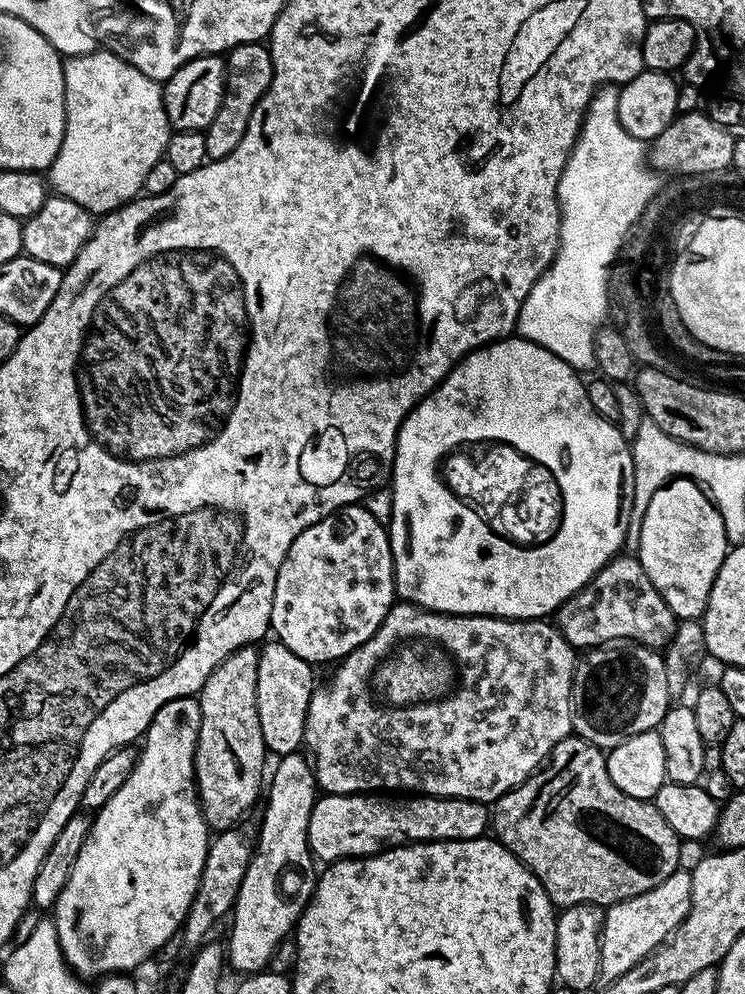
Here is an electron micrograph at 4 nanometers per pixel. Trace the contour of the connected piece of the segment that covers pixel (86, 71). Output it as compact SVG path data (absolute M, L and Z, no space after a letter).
M107 50L69 56L64 60L64 137L54 162L46 170L47 183L55 195L78 202L87 212L112 212L144 192L146 174L164 159L169 135L164 89L157 81Z

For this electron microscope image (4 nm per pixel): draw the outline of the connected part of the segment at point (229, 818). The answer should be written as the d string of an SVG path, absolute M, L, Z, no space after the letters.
M252 646L230 653L214 669L210 678L206 678L204 688L198 694L200 729L196 739L194 770L196 794L209 829L231 829L235 825L232 823L239 816L246 815L256 799L261 799L262 781L266 776L266 749L262 726L258 722L257 694L258 652Z

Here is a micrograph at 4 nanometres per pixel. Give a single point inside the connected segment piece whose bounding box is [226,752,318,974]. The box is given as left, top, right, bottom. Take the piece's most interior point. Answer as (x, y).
(280, 878)

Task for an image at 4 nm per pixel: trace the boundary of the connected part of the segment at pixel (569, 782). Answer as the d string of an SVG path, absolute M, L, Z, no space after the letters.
M575 734L562 738L539 770L518 788L495 801L490 828L495 839L516 856L540 880L553 905L566 909L576 903L617 904L654 890L680 867L680 837L670 830L651 800L630 798L610 782L607 755L598 746Z

